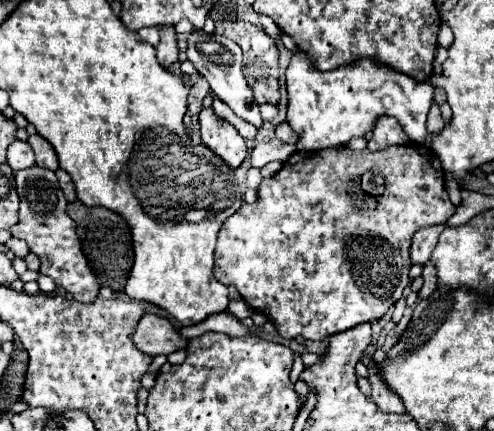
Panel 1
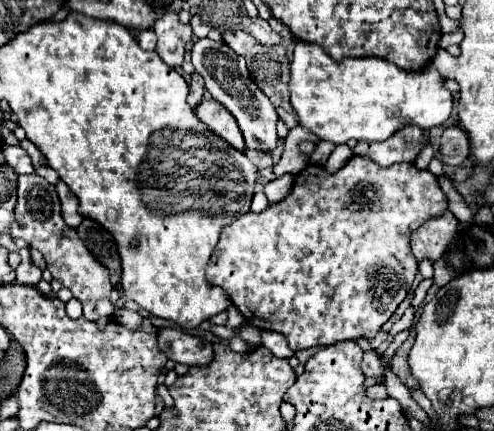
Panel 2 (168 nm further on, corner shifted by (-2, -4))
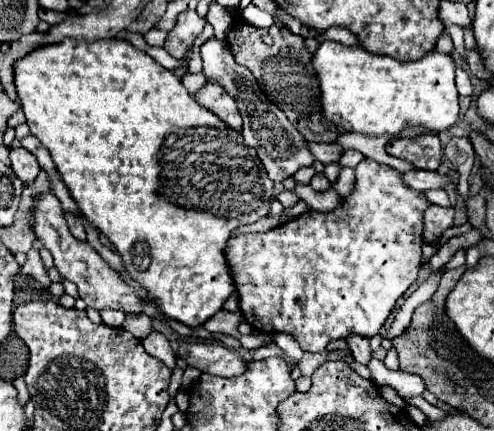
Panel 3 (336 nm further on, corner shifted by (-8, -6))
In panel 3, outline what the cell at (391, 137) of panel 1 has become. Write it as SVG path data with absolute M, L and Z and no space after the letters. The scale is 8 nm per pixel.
M434 134L404 138L404 140L390 140L386 150L390 156L402 158L420 170L438 170L440 158L442 158L440 140Z

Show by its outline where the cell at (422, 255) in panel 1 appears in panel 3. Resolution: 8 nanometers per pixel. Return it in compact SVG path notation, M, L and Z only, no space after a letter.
M428 206L424 210L424 238L432 242L440 232L452 226L454 210L442 206Z

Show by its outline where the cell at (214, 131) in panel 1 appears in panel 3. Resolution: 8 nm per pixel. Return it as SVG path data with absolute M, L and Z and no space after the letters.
M206 82L206 86L200 88L194 94L194 98L202 106L206 106L208 110L212 110L218 118L224 118L224 122L228 126L232 126L238 132L242 130L242 118L240 118L236 100L226 90L222 90L222 86L218 82Z

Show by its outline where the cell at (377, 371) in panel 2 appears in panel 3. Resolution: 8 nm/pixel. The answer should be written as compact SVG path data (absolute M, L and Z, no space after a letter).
M350 334L346 338L346 342L348 342L348 348L350 348L350 352L352 352L352 356L354 356L356 362L366 364L372 358L370 356L370 346L368 346L368 338L364 338L360 334Z

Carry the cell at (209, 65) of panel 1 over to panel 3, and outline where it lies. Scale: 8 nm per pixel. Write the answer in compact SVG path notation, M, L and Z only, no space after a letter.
M212 38L206 44L202 44L200 56L204 62L206 78L222 84L224 90L238 102L238 108L240 108L240 114L244 120L244 126L242 126L244 142L248 146L256 148L258 158L262 160L270 180L282 182L282 180L294 176L300 168L312 166L316 162L316 158L310 154L308 144L302 138L302 134L288 122L288 118L282 114L282 110L266 98L266 94L258 86L258 82L254 80L254 76L244 66L236 64L236 60L232 58L232 52L228 50L228 44L224 40Z

